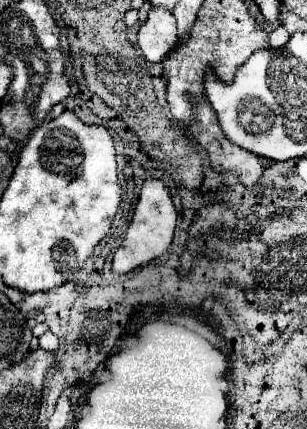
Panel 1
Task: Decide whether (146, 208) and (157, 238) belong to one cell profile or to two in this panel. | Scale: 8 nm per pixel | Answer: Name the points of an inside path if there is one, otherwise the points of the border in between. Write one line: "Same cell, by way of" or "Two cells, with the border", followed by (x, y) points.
Same cell, by way of (153, 223)

